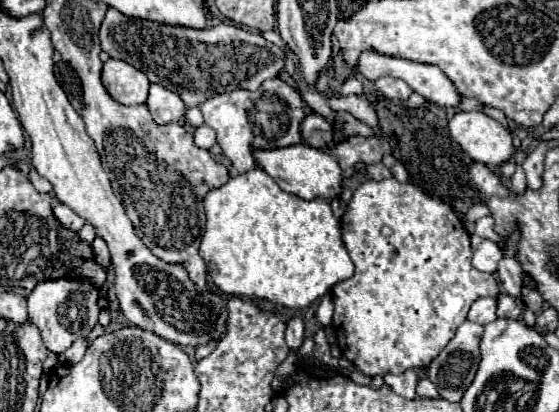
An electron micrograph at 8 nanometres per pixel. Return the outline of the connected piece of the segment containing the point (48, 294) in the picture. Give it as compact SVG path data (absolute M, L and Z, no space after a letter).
M44 281L42 285L36 285L36 289L28 295L28 315L30 315L30 323L40 329L42 343L46 345L46 349L54 355L62 355L68 347L72 347L76 339L86 339L94 329L94 325L98 323L98 315L100 315L98 291L90 289L86 281Z

